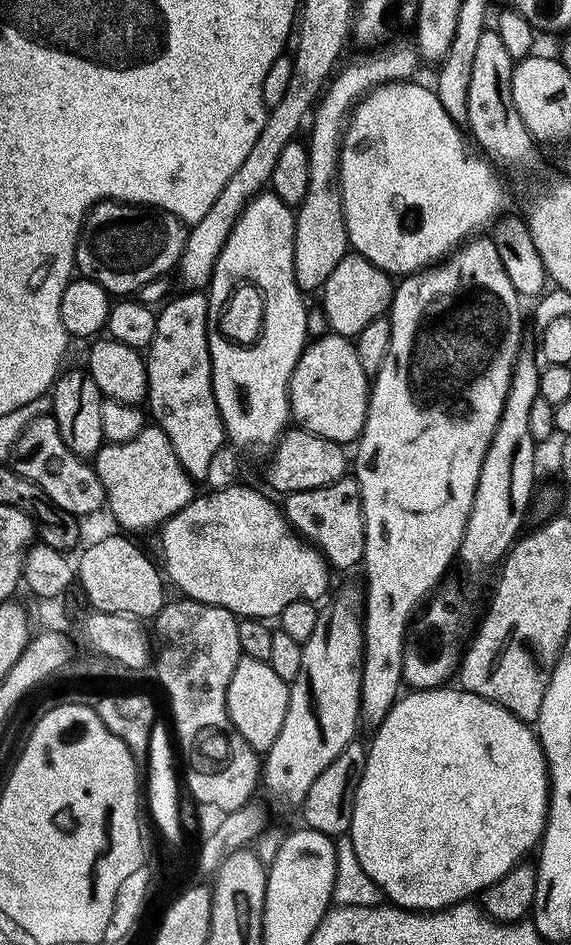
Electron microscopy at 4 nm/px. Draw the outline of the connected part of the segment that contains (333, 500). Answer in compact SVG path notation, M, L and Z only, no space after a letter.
M351 475L325 488L289 492L283 497L282 511L289 524L308 543L324 553L325 560L333 569L352 568L364 559L366 526L358 482Z

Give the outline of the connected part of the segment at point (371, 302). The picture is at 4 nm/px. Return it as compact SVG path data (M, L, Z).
M344 256L342 262L334 266L322 289L322 307L331 331L337 336L354 338L362 330L366 330L366 326L369 322L374 322L374 318L385 315L391 309L393 291L393 277L374 266L374 262L370 262L365 256Z

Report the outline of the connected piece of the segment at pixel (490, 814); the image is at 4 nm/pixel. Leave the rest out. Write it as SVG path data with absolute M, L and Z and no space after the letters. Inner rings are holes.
M459 686L408 690L396 701L390 714L386 714L382 726L376 729L371 740L367 745L368 757L364 773L358 782L358 790L354 798L350 837L362 869L366 870L366 874L395 907L405 908L407 912L427 914L471 901L473 898L479 897L485 888L498 882L498 878L505 876L511 868L521 863L527 857L524 855L531 848L533 851L539 845L548 821L548 790L550 787L548 764L544 760L540 737L524 721L519 720L514 714L510 714L510 710L506 710L486 698L478 698L478 694L470 694Z

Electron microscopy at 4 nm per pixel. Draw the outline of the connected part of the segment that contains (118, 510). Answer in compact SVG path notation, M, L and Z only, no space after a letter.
M155 426L144 427L138 438L130 438L130 442L101 444L94 457L94 467L104 487L107 510L112 512L119 527L129 533L159 529L194 498L192 477L182 462L178 462L170 438Z

